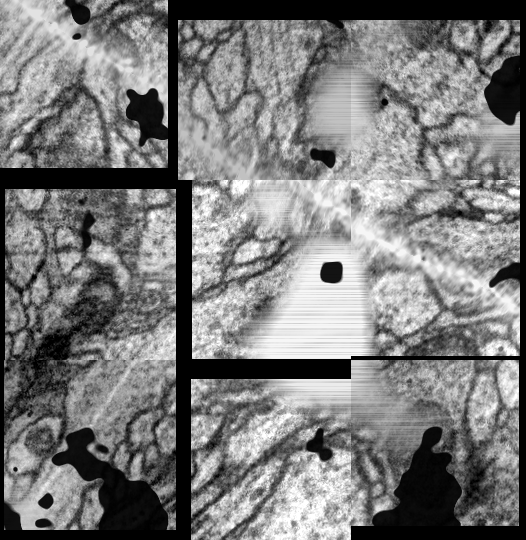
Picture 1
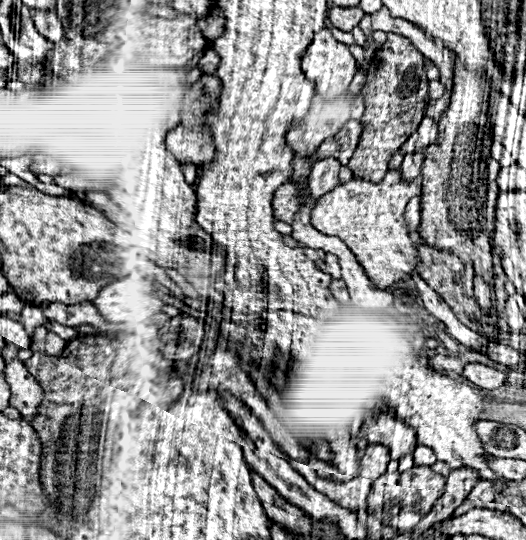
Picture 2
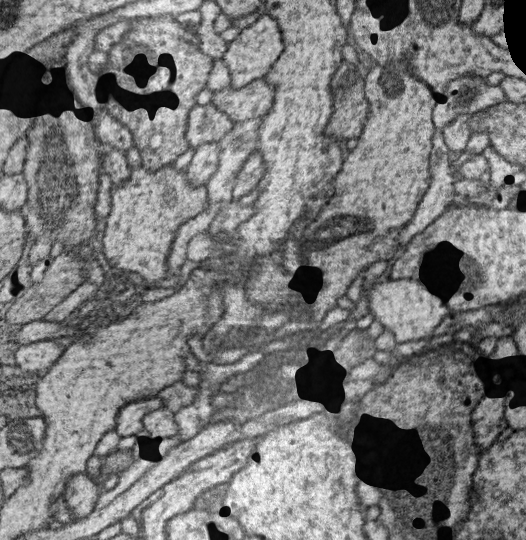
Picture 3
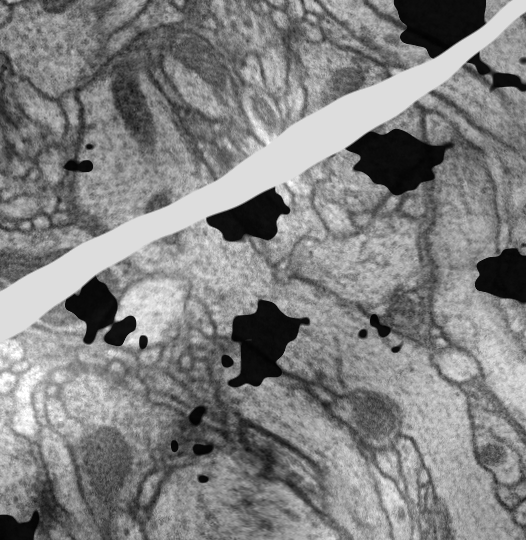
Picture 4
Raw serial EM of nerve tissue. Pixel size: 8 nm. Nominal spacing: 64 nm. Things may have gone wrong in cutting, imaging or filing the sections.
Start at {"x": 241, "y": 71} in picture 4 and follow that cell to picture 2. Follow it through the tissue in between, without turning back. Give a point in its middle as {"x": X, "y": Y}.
{"x": 321, "y": 122}

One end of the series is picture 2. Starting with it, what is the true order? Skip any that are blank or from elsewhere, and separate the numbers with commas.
2, 3, 1, 4

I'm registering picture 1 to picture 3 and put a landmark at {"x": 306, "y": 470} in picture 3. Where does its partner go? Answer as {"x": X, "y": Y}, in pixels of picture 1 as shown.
{"x": 330, "y": 484}

